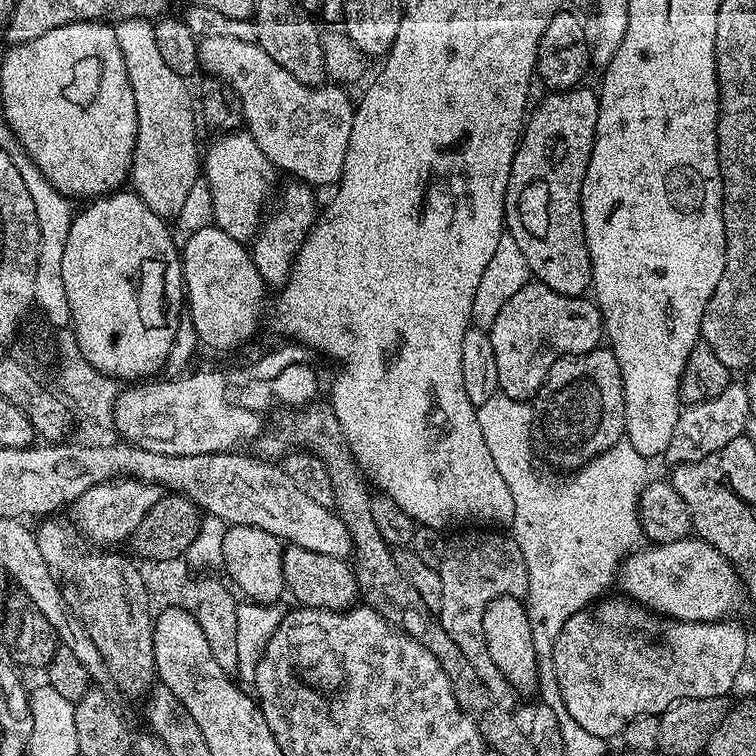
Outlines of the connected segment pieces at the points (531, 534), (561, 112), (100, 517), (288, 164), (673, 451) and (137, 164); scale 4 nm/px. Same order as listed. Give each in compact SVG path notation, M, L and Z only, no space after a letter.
M497 394L486 398L486 402L478 405L476 410L478 418L478 427L482 429L482 438L486 442L487 448L490 450L490 458L494 458L494 466L498 466L498 474L502 474L502 479L506 482L506 486L510 486L510 495L514 498L514 522L510 529L510 535L516 544L522 550L522 558L528 567L528 595L526 597L526 607L530 624L530 635L533 639L534 654L537 656L537 680L539 703L550 706L554 710L555 717L560 716L560 712L566 709L566 702L562 702L562 690L558 686L558 670L554 666L554 642L558 642L558 634L562 634L562 630L566 626L566 622L574 614L583 612L597 598L605 595L604 587L608 583L617 579L621 564L627 556L632 555L637 551L642 544L642 533L640 531L640 519L638 518L638 506L640 505L640 495L650 479L648 473L649 461L642 454L638 454L638 450L634 450L634 446L630 446L630 442L625 438L617 442L613 448L606 450L600 456L596 456L585 464L582 468L577 468L571 473L569 480L559 480L556 476L539 476L536 473L536 468L532 465L534 461L534 449L532 447L532 406L531 403L515 400L503 394Z
M584 87L570 88L567 92L552 92L537 108L535 105L531 109L520 134L520 144L514 154L504 199L507 235L512 236L522 249L522 254L526 254L529 273L539 283L550 286L550 290L558 290L558 294L567 296L584 296L592 286L592 259L588 253L582 226L580 191L596 141L600 97L593 89L591 92Z
M117 478L107 480L104 484L98 486L90 486L90 490L86 490L86 494L82 494L73 504L70 505L71 519L74 521L75 527L78 529L81 537L89 536L96 546L120 546L120 544L129 539L133 532L136 532L138 526L142 522L142 518L146 518L146 514L150 514L150 510L154 506L154 502L158 502L162 495L162 489L158 484L147 484L145 480L135 478Z
M205 36L203 37L203 39L199 41L198 49L200 51L200 68L203 69L203 71L207 73L207 75L217 76L220 80L224 80L238 94L238 98L240 99L240 101L242 102L242 106L244 107L244 122L246 125L247 135L250 137L250 140L251 140L250 135L252 135L252 140L254 143L256 143L253 144L255 151L259 152L261 157L267 160L269 165L271 165L273 169L281 168L282 171L289 172L289 174L292 175L289 177L295 178L297 181L303 182L309 186L317 186L316 184L329 184L329 186L335 186L339 184L340 175L342 174L342 170L344 169L344 163L346 162L346 146L350 142L350 126L354 122L354 100L351 100L351 98L348 97L346 93L344 93L345 89L343 87L313 86L311 84L303 84L302 82L298 82L298 78L294 78L294 74L289 74L286 70L282 70L282 66L278 66L278 62L274 62L274 58L270 58L270 54L266 54L266 50L262 50L259 44L257 43L251 44L250 42L241 42L241 40L239 40L238 38L210 38L209 36Z
M730 382L718 398L710 398L706 402L687 405L681 411L678 422L674 426L674 435L670 438L670 446L666 453L669 465L698 462L726 446L726 442L734 442L734 438L745 435L748 419L753 415L750 410L750 394L743 383Z
M142 17L126 18L115 21L118 50L122 50L122 62L126 62L126 74L130 78L130 90L134 90L134 106L138 106L138 134L132 155L130 188L137 196L154 210L154 214L165 218L174 218L185 204L189 191L196 180L202 176L202 155L196 145L196 124L198 112L194 107L194 96L188 93L189 81L185 77L174 74L170 66L166 66L162 53L154 39L154 23Z

